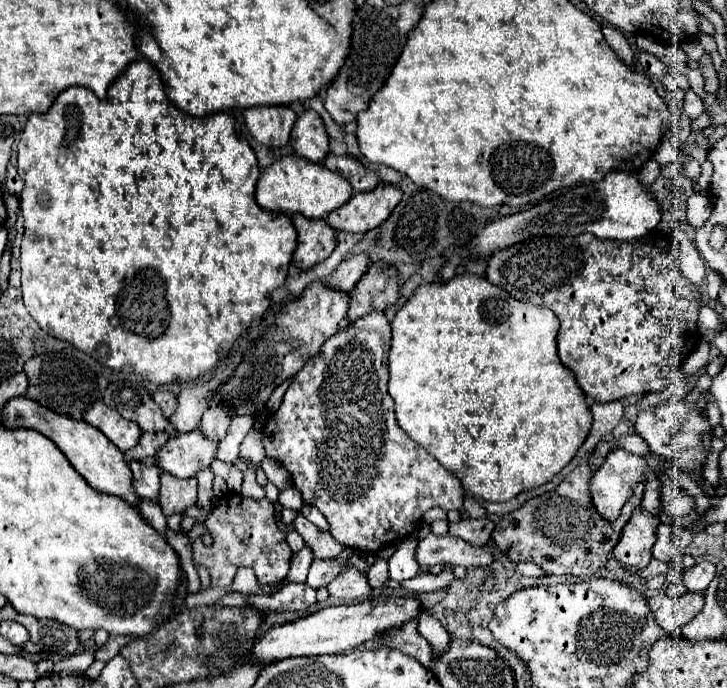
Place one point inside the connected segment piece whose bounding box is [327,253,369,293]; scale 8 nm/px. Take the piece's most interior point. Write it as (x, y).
(347, 274)

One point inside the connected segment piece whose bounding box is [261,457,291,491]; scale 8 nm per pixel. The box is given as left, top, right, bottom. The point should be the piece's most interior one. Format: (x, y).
(275, 473)

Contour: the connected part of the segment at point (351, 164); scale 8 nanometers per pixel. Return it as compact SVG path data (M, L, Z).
M329 153L327 159L325 159L325 167L339 173L341 177L345 177L351 183L353 191L357 191L357 193L371 191L381 183L381 179L379 179L379 175L375 171L369 171L365 165L361 165L351 155L341 155L339 157L339 155Z

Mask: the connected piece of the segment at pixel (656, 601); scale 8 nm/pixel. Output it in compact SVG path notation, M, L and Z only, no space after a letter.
M657 593L649 599L649 609L655 615L655 621L669 635L681 635L683 625L687 625L703 609L703 593L685 593L677 599Z

